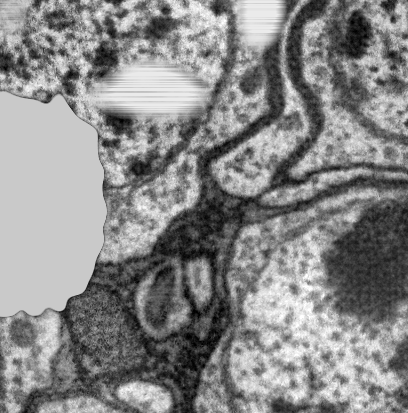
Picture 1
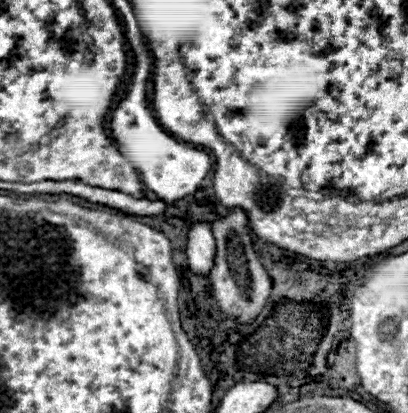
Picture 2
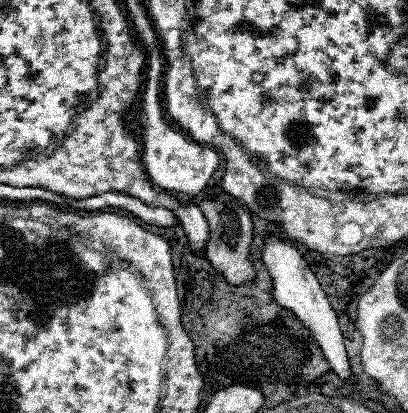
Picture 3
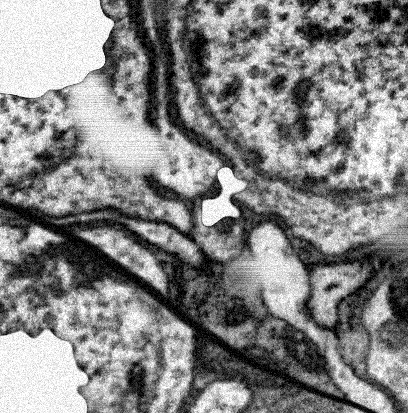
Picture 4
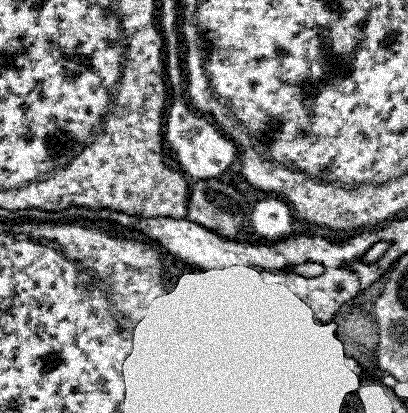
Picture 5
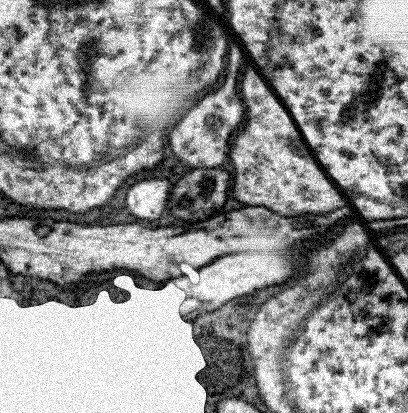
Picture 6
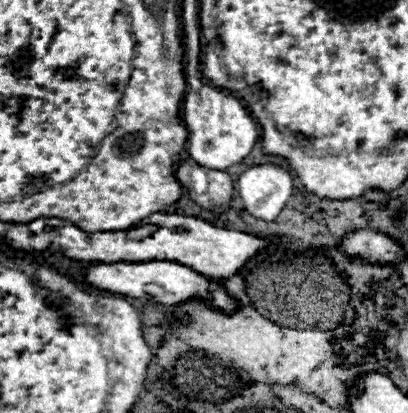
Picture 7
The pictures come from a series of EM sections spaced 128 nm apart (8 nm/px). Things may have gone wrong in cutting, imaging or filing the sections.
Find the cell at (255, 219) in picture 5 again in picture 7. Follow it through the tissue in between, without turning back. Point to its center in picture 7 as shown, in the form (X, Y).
(265, 191)

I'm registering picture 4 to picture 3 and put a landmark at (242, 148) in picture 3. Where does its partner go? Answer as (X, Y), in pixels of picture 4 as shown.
(238, 156)

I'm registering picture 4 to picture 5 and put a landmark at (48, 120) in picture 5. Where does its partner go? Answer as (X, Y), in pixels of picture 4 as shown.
(44, 128)

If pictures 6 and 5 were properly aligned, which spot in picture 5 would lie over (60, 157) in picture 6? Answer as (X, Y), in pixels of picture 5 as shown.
(352, 161)

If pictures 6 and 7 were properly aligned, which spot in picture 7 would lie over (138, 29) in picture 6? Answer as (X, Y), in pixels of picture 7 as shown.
(283, 41)

